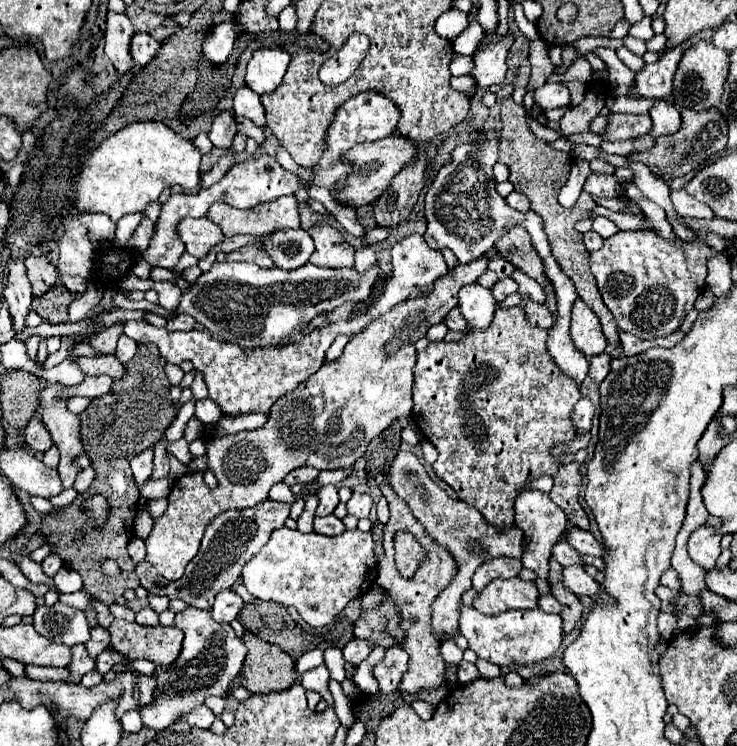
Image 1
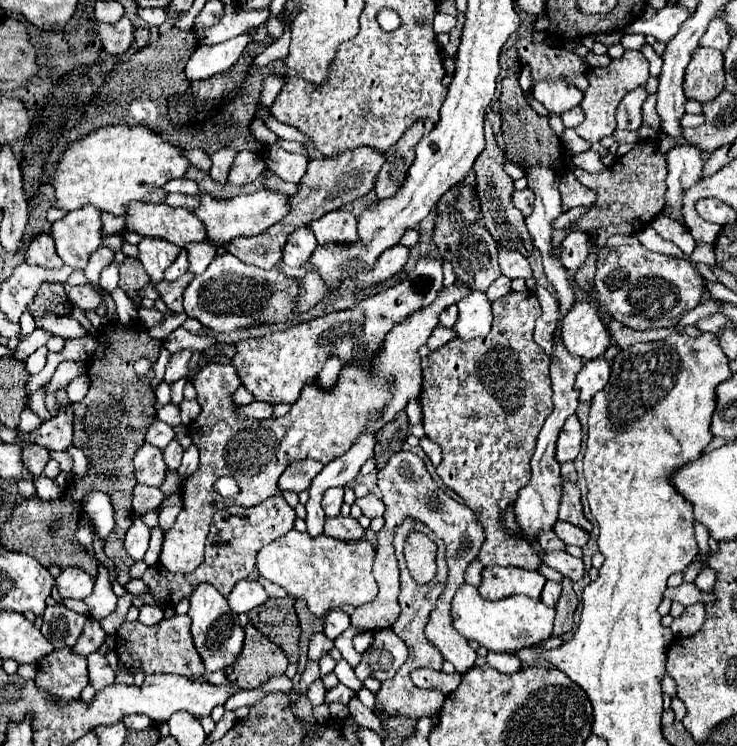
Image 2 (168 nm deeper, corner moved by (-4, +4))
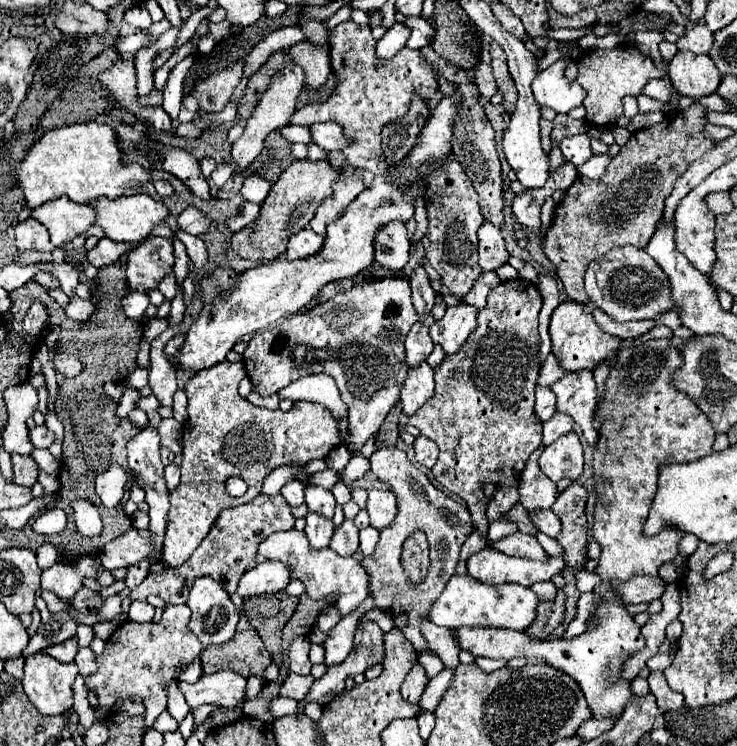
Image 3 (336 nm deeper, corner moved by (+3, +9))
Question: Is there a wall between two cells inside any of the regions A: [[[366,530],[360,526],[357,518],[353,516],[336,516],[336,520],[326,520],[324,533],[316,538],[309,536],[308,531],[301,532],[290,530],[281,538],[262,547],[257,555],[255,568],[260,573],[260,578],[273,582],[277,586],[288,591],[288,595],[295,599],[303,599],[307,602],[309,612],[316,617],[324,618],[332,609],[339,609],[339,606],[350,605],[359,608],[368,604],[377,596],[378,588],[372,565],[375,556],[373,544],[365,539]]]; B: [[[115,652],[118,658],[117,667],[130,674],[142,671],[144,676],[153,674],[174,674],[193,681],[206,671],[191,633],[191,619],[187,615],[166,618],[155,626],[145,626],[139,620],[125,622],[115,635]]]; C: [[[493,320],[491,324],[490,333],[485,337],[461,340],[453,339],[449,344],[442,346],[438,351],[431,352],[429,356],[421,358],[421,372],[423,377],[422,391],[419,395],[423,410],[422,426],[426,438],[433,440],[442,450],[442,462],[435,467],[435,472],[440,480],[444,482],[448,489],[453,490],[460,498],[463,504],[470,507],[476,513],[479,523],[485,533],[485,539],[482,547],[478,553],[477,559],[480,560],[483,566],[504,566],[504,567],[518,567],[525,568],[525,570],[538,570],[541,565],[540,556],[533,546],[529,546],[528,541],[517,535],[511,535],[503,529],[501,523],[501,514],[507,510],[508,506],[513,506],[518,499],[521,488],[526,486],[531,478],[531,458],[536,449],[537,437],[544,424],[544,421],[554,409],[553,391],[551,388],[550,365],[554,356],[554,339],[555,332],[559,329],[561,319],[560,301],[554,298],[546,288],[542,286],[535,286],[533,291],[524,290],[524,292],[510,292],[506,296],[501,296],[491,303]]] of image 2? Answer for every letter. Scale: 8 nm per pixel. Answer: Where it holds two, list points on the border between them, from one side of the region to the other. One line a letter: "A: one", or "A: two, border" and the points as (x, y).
A: two, border (323, 534), (325, 533), (331, 538), (341, 539), (346, 542), (364, 539)
B: one
C: two, border (532, 291), (535, 293), (541, 309), (541, 313), (535, 319), (532, 338), (551, 360)

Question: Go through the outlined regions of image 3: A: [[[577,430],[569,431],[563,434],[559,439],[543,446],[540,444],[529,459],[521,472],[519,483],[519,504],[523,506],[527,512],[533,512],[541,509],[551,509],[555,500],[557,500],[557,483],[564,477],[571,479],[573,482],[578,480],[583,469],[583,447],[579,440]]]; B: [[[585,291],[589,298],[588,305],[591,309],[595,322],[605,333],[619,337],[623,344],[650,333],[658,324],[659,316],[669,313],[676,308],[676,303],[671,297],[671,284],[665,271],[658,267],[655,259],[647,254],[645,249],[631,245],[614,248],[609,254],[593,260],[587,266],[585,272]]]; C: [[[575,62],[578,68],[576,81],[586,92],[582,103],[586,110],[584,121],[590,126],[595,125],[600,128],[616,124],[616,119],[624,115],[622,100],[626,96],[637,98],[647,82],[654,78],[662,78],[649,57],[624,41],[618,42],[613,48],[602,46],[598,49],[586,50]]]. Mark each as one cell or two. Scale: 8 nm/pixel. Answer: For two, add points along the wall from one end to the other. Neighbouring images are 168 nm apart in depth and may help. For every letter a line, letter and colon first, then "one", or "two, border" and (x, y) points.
A: two, border (544, 446), (538, 460), (540, 470), (548, 478), (556, 481)
B: two, border (593, 308), (603, 310), (618, 321), (635, 319), (655, 320)
C: one

